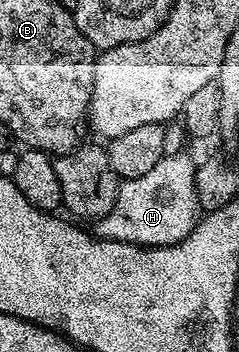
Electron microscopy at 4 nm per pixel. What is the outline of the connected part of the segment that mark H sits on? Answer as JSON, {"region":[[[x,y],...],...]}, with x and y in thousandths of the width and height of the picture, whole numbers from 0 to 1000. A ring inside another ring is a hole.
{"region":[[[686,438],[682,452],[657,457],[640,480],[623,480],[623,491],[502,517],[473,594],[393,636],[393,665],[410,676],[481,679],[494,690],[577,690],[586,702],[711,702],[745,696],[816,648],[841,611],[841,599],[828,599],[828,588],[841,588],[841,557],[816,537],[824,463],[782,440],[715,438]]]}

